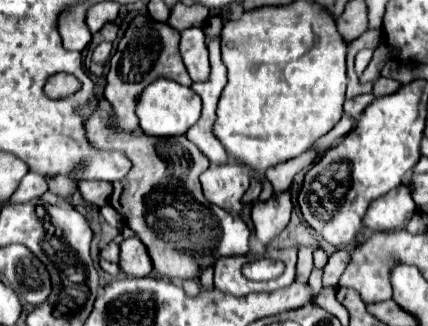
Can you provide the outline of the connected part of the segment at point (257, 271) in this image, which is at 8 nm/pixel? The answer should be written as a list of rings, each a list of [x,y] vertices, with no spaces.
[[[262,258],[243,266],[243,275],[252,281],[268,281],[279,277],[284,271],[284,264],[280,261]]]

